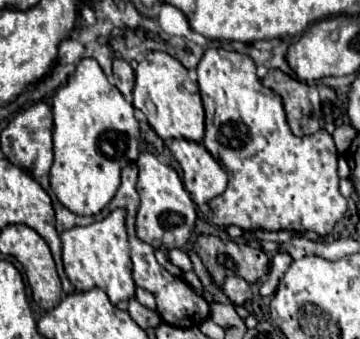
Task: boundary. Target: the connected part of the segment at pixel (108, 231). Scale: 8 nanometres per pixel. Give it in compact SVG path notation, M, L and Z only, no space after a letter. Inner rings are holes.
M116 209L106 219L94 221L86 227L72 227L60 235L62 239L62 259L64 271L78 291L88 291L92 287L100 287L106 291L108 299L118 305L120 301L128 301L134 297L134 281L132 281L132 261L130 247L126 235L126 211Z

